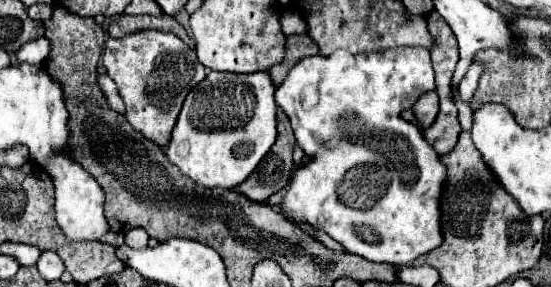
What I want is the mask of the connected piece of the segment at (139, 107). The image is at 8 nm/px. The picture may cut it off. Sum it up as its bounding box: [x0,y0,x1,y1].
[103,30,207,148]

